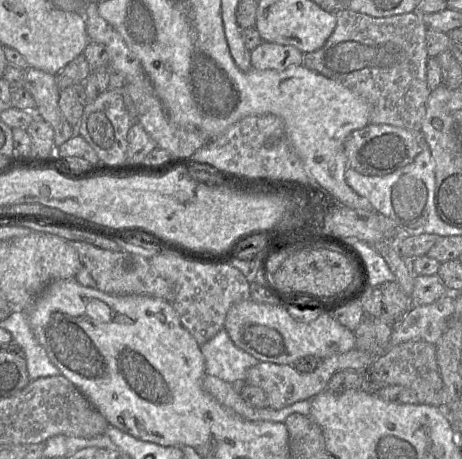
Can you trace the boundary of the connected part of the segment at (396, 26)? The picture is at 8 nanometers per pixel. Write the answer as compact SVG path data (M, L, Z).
M343 10L334 14L336 15L334 31L321 48L304 54L302 65L337 81L362 97L370 109L370 124L388 124L419 132L431 94L426 78L428 54L425 38L428 28L419 13L373 17L351 10Z

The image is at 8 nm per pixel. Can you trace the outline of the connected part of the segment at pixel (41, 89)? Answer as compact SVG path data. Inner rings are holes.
M29 67L26 70L24 88L33 96L38 115L52 126L55 148L60 147L75 135L74 127L66 120L59 108L60 91L56 75Z

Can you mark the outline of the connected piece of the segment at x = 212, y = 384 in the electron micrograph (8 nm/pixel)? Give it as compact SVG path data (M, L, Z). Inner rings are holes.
M205 374L203 380L204 389L224 406L232 409L238 416L250 421L285 422L291 414L298 413L309 415L311 400L302 400L286 406L282 409L270 407L257 408L247 404L236 391L232 383L220 378Z

